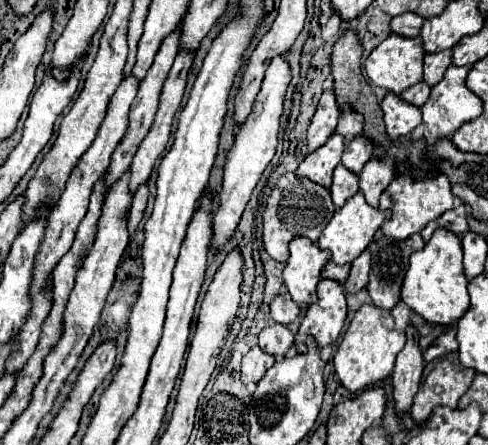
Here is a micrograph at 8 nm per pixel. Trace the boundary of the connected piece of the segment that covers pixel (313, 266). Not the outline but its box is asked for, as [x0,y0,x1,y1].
[282,236,328,306]

